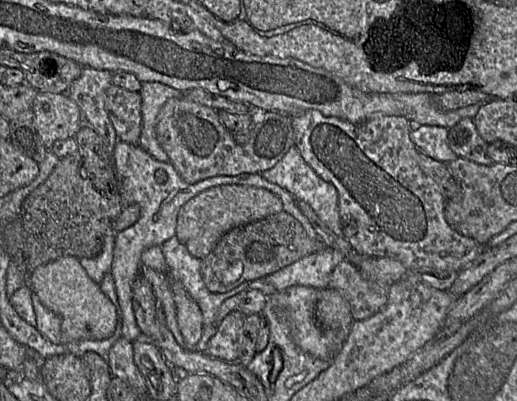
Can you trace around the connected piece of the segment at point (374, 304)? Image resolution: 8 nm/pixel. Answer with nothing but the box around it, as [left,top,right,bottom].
[328,260,389,321]

